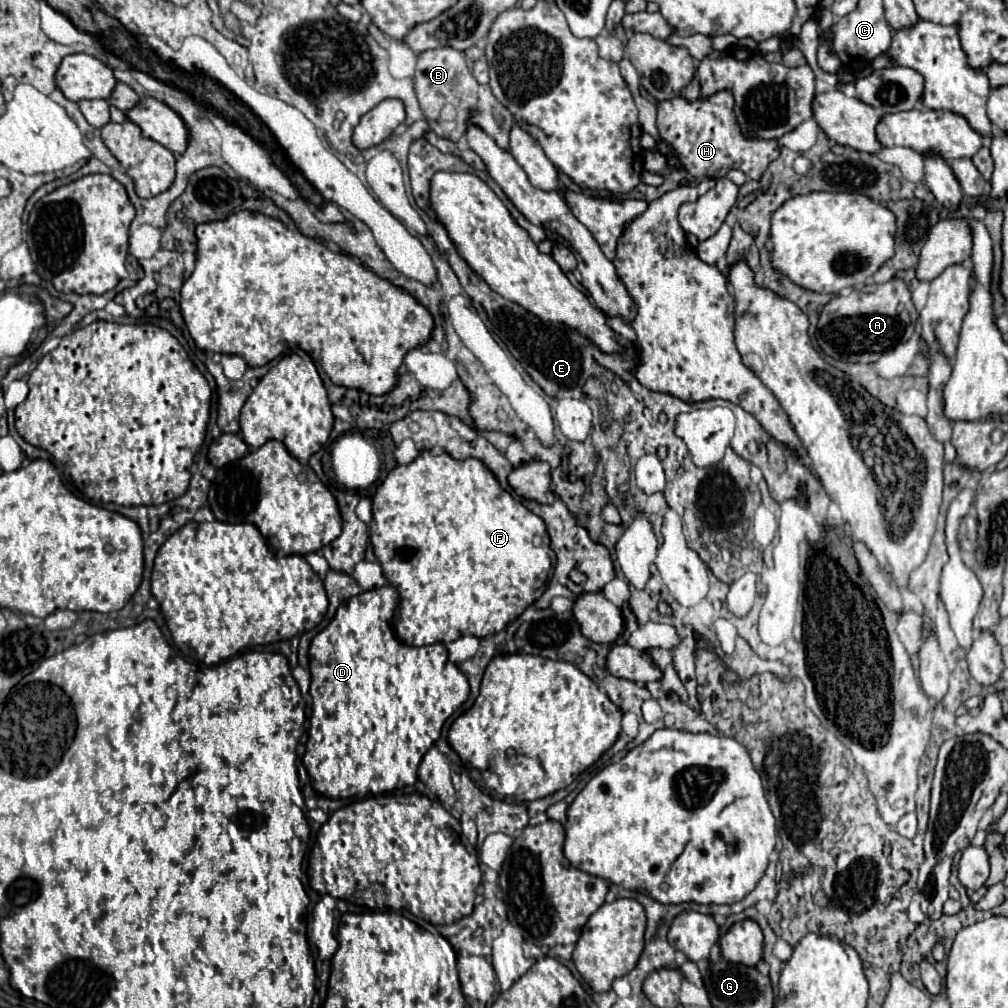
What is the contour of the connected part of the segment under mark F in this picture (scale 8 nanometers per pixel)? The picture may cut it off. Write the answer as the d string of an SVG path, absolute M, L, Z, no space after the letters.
M421 450L419 456L411 464L397 466L395 470L391 470L387 474L387 478L377 488L377 494L373 498L373 520L369 524L369 538L371 538L371 546L375 550L375 556L377 556L379 564L383 566L385 578L399 592L399 606L393 614L393 630L395 630L397 638L409 646L429 646L435 642L449 644L455 638L461 638L467 634L485 638L489 634L501 632L509 622L513 622L519 614L523 614L525 608L529 608L531 604L535 604L541 598L541 594L547 590L547 584L551 580L555 560L557 560L555 552L549 546L551 540L549 540L547 526L537 514L527 510L519 500L515 500L507 490L503 490L495 478L495 474L491 474L491 470L483 462L479 462L477 458L455 460L447 452L433 454L429 450Z

